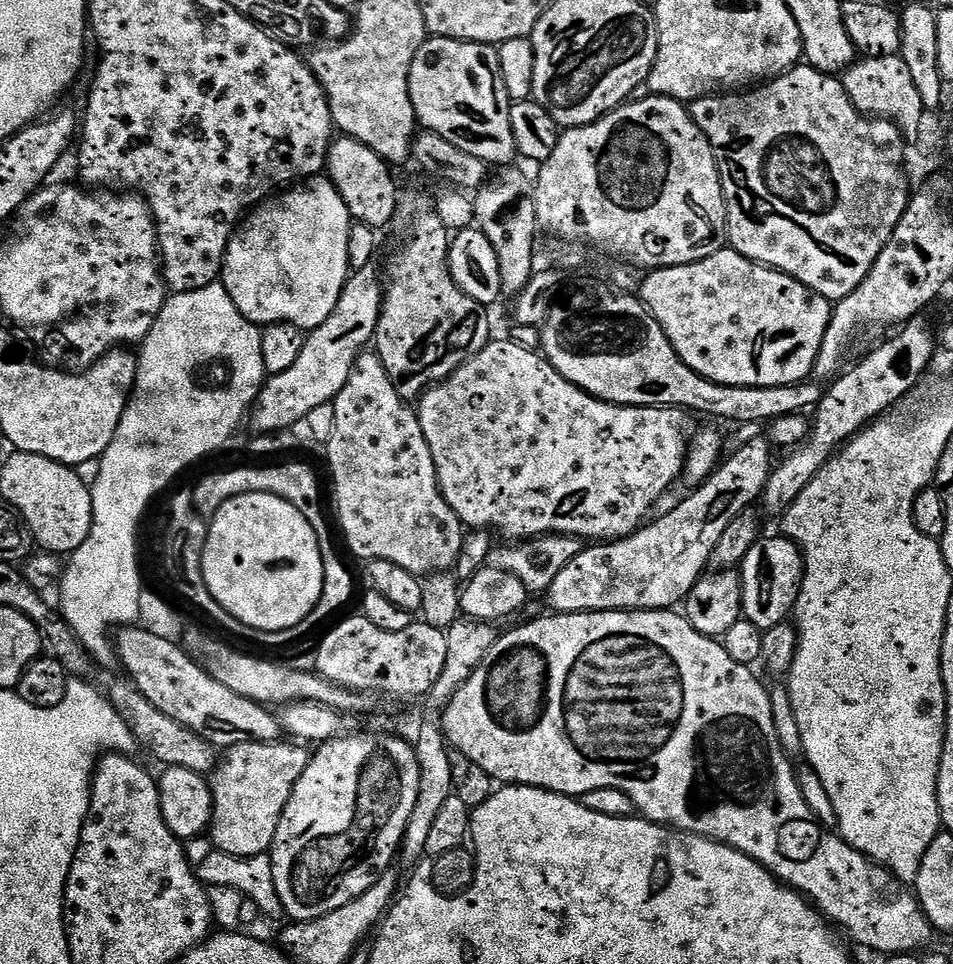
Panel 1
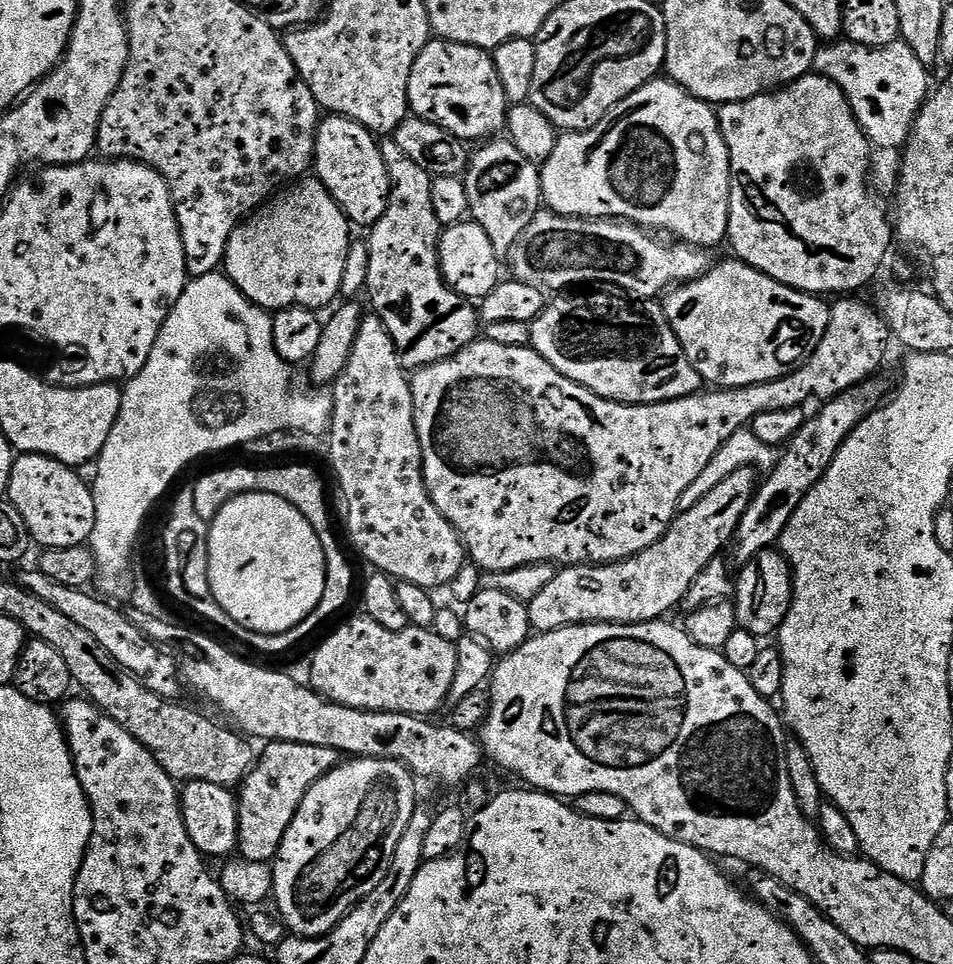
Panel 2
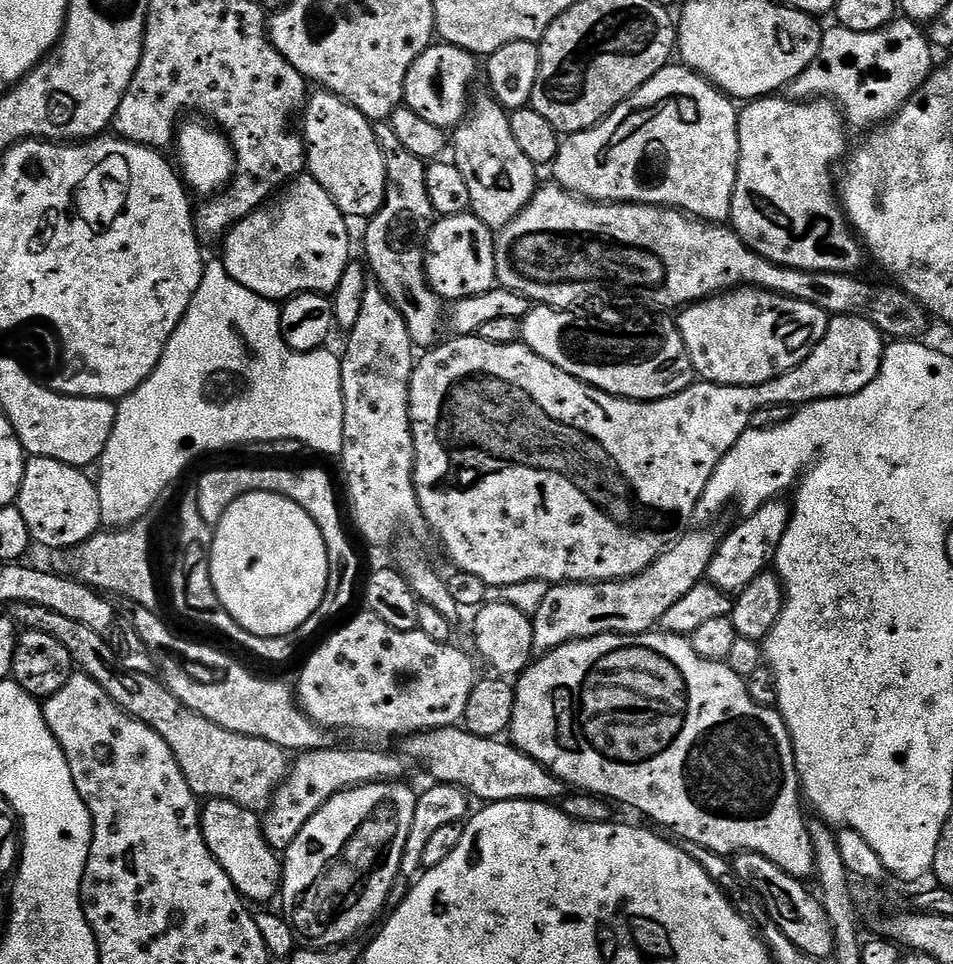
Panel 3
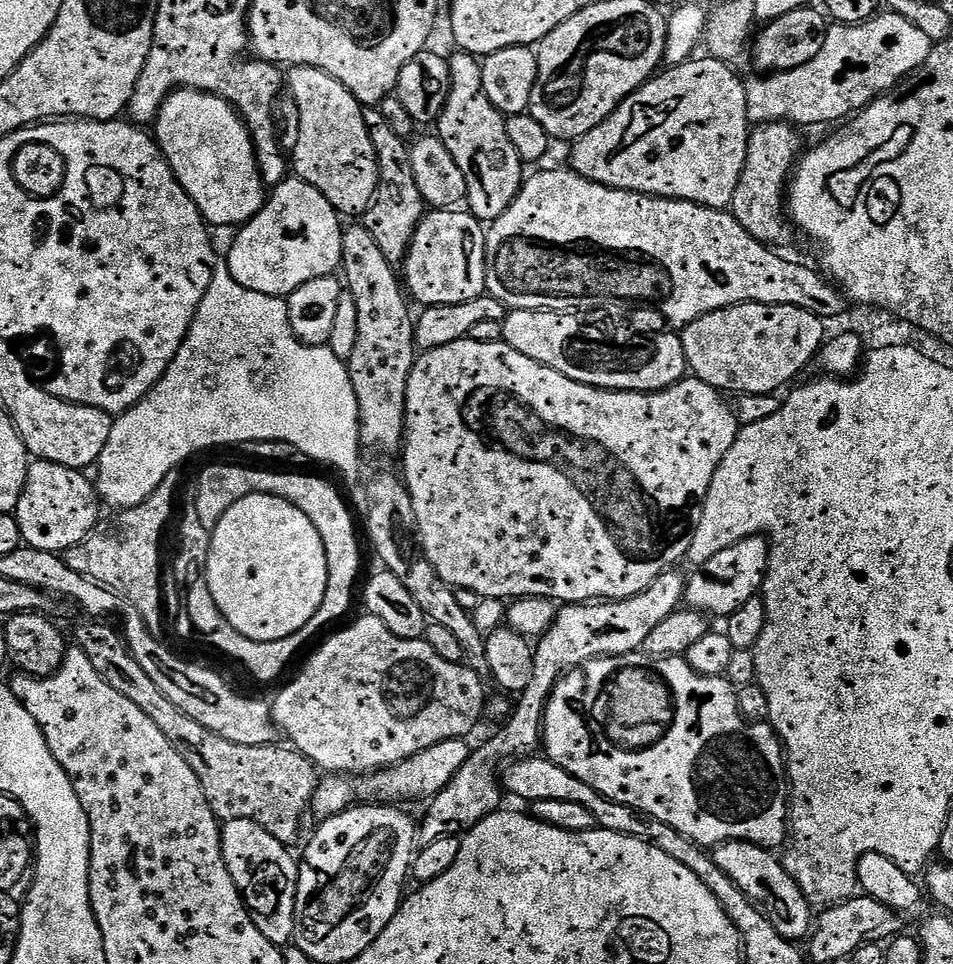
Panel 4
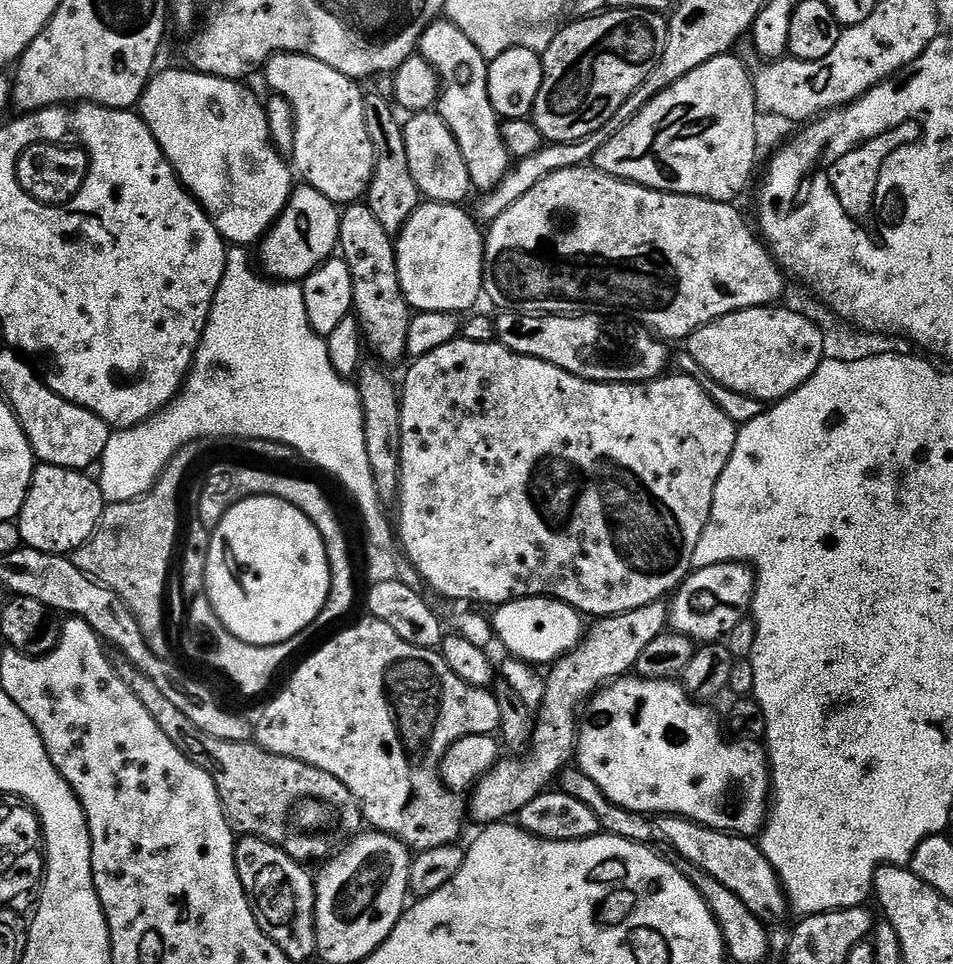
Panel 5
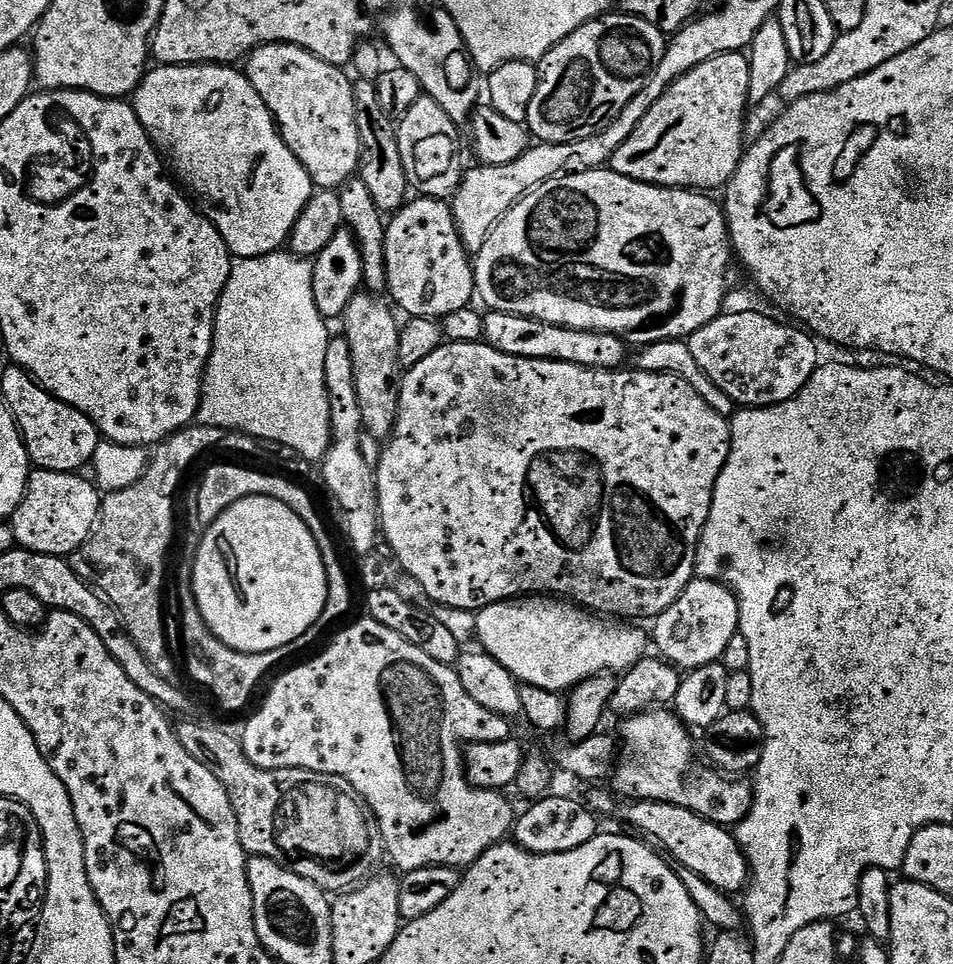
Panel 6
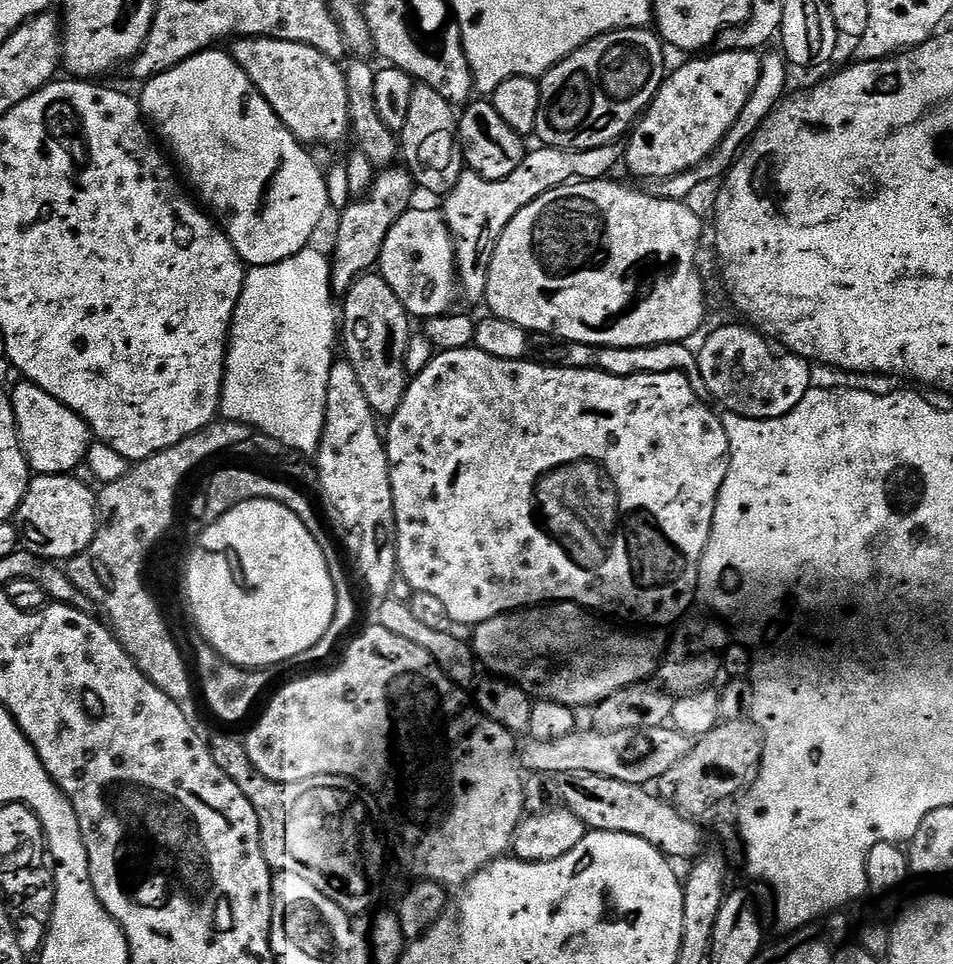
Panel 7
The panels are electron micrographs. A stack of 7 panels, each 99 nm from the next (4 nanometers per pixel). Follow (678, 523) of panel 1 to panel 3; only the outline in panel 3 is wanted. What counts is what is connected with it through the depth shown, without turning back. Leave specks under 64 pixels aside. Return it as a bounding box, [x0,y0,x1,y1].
[531,530,718,654]

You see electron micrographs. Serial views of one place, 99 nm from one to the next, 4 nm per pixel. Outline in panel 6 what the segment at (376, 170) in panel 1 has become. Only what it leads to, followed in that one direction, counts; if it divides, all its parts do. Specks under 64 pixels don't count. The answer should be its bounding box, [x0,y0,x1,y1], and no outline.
[247,44,360,190]

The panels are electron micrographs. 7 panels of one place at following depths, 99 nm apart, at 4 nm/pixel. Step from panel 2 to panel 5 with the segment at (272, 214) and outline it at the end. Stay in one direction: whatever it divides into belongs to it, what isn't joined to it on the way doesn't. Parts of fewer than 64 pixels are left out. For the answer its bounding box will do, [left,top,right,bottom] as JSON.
[258,186,341,282]

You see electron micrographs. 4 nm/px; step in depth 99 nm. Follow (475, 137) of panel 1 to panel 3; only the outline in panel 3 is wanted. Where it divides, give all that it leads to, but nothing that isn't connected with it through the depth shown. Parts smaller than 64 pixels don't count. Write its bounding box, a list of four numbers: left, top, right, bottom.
[404,42,477,130]

